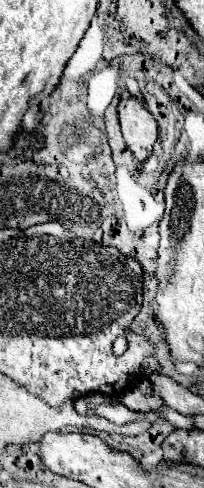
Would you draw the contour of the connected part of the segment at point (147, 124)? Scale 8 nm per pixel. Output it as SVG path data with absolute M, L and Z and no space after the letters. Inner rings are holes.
M122 97L118 103L118 119L122 135L130 151L138 161L152 155L152 147L158 139L158 125L146 103L138 97Z

